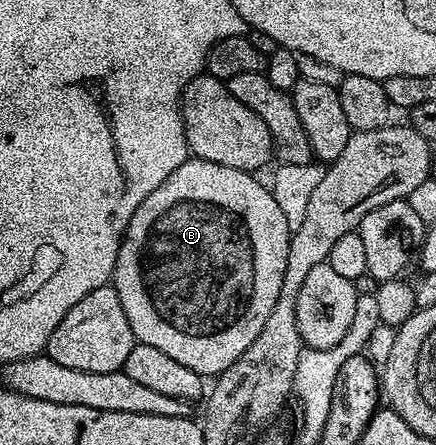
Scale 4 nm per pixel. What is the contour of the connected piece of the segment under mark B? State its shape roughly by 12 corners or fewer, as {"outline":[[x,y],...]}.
{"outline":[[185,160],[122,235],[135,341],[217,378],[291,228],[257,175]]}

